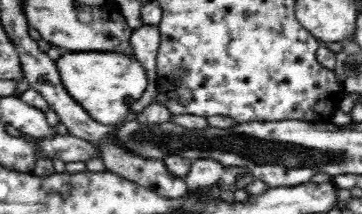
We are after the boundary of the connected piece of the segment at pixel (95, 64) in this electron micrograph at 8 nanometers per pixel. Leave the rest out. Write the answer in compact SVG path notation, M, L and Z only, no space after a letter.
M63 50L62 56L55 61L62 85L74 102L82 105L88 114L100 124L116 125L122 122L132 103L148 88L146 69L136 57L120 52L74 52Z

